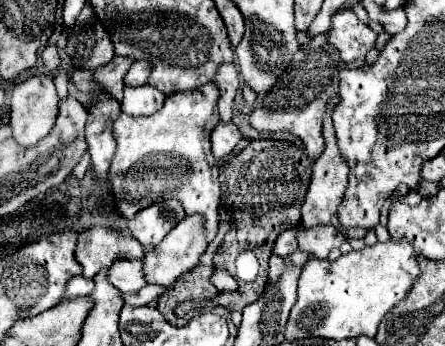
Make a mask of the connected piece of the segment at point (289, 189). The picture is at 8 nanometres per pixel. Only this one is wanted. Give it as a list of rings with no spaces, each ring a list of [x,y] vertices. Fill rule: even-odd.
[[[251,140],[239,154],[231,156],[219,174],[221,182],[221,206],[225,206],[231,228],[235,232],[235,242],[229,242],[225,236],[225,242],[215,254],[215,264],[227,268],[227,264],[233,264],[231,258],[235,258],[241,250],[251,250],[261,262],[261,272],[253,282],[239,282],[237,292],[225,292],[217,296],[217,304],[225,306],[227,310],[241,312],[247,304],[255,302],[267,284],[267,268],[269,268],[269,256],[273,250],[273,244],[277,236],[289,228],[299,226],[301,222],[301,206],[305,200],[307,186],[311,182],[311,160],[295,146],[287,146],[283,142],[273,140]],[[237,244],[237,250],[229,250]]]

